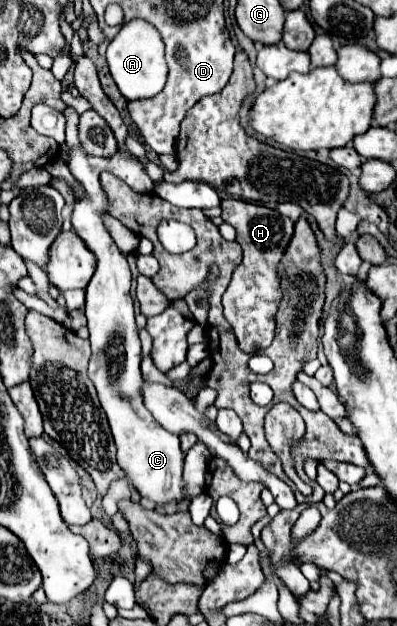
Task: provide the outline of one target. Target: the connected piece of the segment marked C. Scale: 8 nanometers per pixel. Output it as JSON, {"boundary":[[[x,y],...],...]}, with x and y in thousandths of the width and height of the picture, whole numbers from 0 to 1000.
{"boundary":[[[179,169],[159,182],[169,185],[169,233],[179,233],[174,272],[204,291],[217,308],[212,316],[191,319],[186,326],[179,343],[181,367],[214,383],[214,390],[244,409],[244,431],[219,457],[219,486],[214,486],[219,524],[229,530],[224,546],[234,559],[234,569],[224,575],[224,604],[239,613],[254,652],[270,661],[295,712],[295,738],[310,748],[325,773],[340,776],[355,792],[385,799],[390,805],[416,805],[431,799],[451,802],[466,792],[456,764],[461,722],[451,716],[451,696],[421,690],[360,645],[355,633],[360,601],[350,588],[355,550],[340,521],[335,476],[325,470],[330,431],[315,409],[300,403],[300,396],[290,393],[259,358],[254,342],[270,339],[270,316],[249,297],[249,278],[262,272],[275,273],[350,308],[383,305],[385,291],[365,273],[363,257],[340,252],[320,240],[295,240],[290,249],[280,252],[239,252],[214,246],[209,236],[199,236],[194,220],[199,182]]]}

